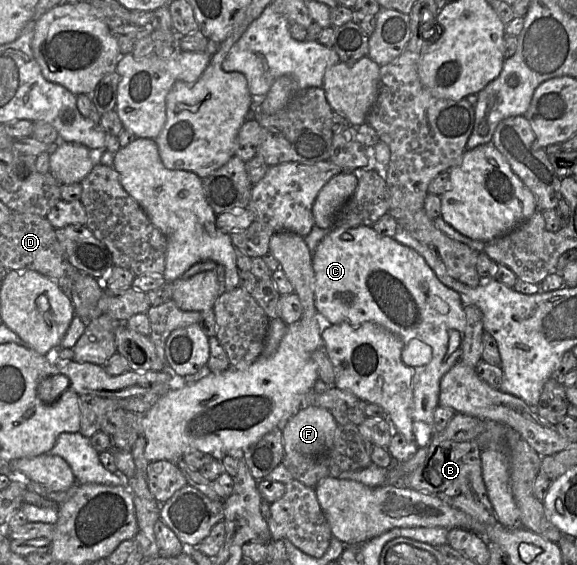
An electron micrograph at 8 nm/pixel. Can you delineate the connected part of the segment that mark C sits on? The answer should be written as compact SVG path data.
M359 226L355 228L333 227L323 240L318 244L312 255L312 266L315 273L315 306L332 325L340 323L349 323L352 326L359 326L365 322L372 322L394 335L398 336L403 342L402 361L412 370L413 402L412 418L417 422L424 422L433 426L434 411L439 406L440 382L442 377L461 360L462 341L466 327L466 316L464 311L465 302L461 295L455 290L444 285L436 276L434 271L428 266L425 259L414 249L402 245L393 237L382 236L378 234L371 226Z

